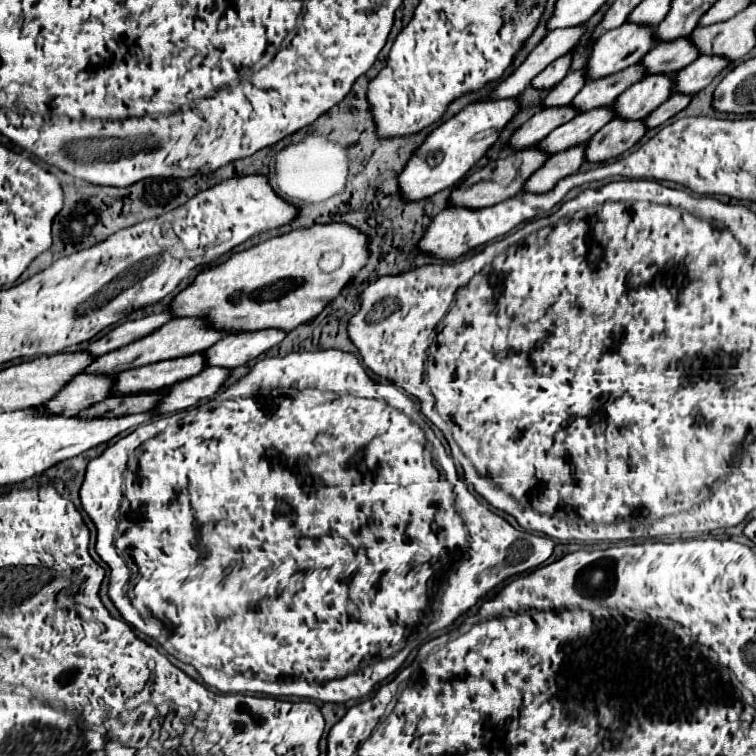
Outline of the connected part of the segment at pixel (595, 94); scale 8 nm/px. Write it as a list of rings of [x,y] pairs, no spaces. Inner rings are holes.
[[[635,64],[617,74],[599,80],[589,80],[581,88],[581,92],[571,100],[571,106],[575,106],[575,110],[579,110],[581,114],[585,110],[595,110],[599,106],[611,106],[621,92],[625,92],[631,84],[639,82],[643,76],[643,66]]]

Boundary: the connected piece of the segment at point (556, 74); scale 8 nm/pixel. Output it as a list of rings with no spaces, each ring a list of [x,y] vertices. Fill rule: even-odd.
[[[569,54],[553,60],[543,72],[539,72],[539,74],[533,78],[531,86],[537,88],[537,90],[551,90],[553,86],[557,86],[557,84],[567,76],[569,66],[571,66],[571,56],[569,56]]]

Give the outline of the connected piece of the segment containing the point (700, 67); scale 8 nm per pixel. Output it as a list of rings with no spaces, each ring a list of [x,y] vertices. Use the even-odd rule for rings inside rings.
[[[699,56],[695,62],[691,62],[689,66],[685,66],[675,74],[675,92],[693,96],[699,90],[703,90],[707,84],[711,84],[711,80],[727,66],[729,62],[725,58]]]

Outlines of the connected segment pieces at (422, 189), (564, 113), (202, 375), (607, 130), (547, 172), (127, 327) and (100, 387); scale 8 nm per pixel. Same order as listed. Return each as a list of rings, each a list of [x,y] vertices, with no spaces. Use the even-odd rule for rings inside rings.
[[[497,100],[497,102],[475,102],[465,106],[459,114],[449,118],[447,122],[439,124],[431,134],[425,136],[423,144],[415,148],[415,154],[411,154],[405,170],[399,174],[399,194],[403,194],[403,202],[409,200],[425,200],[445,188],[455,186],[471,166],[491,148],[499,136],[499,132],[505,128],[505,124],[513,118],[513,114],[519,110],[517,100]],[[435,148],[443,150],[443,162],[437,168],[429,168],[423,162],[423,156],[433,152]]]
[[[571,106],[545,108],[513,132],[513,136],[507,140],[507,148],[511,148],[511,150],[533,148],[535,142],[543,140],[549,132],[553,132],[555,128],[559,128],[561,124],[565,124],[567,120],[571,120],[575,116],[577,116],[577,112]]]
[[[213,366],[213,368],[201,370],[195,378],[173,384],[171,388],[165,390],[163,402],[157,404],[159,406],[159,416],[185,410],[189,406],[195,406],[199,400],[213,396],[221,388],[221,384],[227,376],[229,376],[229,370]]]
[[[611,120],[587,142],[587,162],[607,162],[631,150],[647,132],[643,120]]]
[[[583,144],[551,156],[539,170],[535,170],[535,174],[531,174],[531,178],[527,180],[527,186],[523,186],[521,192],[531,190],[531,194],[543,194],[543,190],[549,190],[551,186],[555,186],[559,178],[565,178],[567,174],[575,174],[583,164],[583,160],[585,160]]]
[[[169,310],[161,312],[161,314],[153,314],[153,316],[147,316],[147,318],[139,318],[139,320],[127,320],[119,326],[115,326],[113,330],[109,330],[103,338],[91,342],[85,350],[91,352],[93,358],[101,356],[101,354],[107,354],[111,350],[117,350],[125,344],[131,344],[147,334],[151,334],[153,330],[157,330],[159,326],[163,326],[165,322],[169,322],[173,316]]]
[[[77,374],[73,382],[47,402],[47,410],[51,410],[51,414],[79,414],[107,398],[111,394],[113,380],[113,376],[103,374]]]

